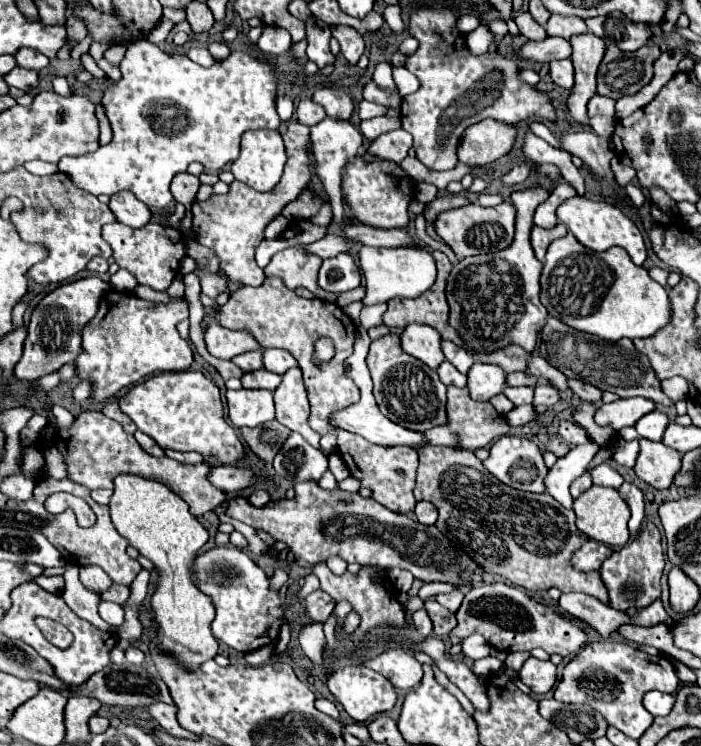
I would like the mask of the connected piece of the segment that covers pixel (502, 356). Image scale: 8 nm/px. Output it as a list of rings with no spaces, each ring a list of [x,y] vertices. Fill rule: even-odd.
[[[508,345],[504,349],[498,349],[498,353],[472,353],[472,355],[480,363],[500,365],[506,373],[524,371],[526,361],[528,361],[528,353],[524,349],[520,349],[520,347],[516,347],[516,345]]]

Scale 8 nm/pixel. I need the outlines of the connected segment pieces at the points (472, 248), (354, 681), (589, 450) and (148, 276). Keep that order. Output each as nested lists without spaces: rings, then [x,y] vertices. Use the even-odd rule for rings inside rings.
[[[470,203],[460,209],[450,209],[440,213],[434,221],[434,231],[456,253],[456,259],[462,261],[464,257],[470,255],[482,255],[506,249],[514,239],[514,221],[516,221],[516,209],[512,203],[500,203],[496,207],[482,207],[478,203]]]
[[[346,665],[338,667],[328,675],[326,681],[330,693],[344,707],[344,711],[358,723],[368,721],[370,717],[392,709],[396,702],[396,690],[390,681],[386,681],[380,673],[364,667],[364,665]]]
[[[592,441],[586,445],[576,445],[570,449],[570,453],[562,459],[556,461],[556,465],[548,471],[544,485],[546,485],[546,493],[552,495],[556,501],[560,501],[560,505],[564,505],[566,509],[572,507],[572,495],[570,495],[570,483],[580,477],[588,463],[592,461],[592,457],[598,453],[598,445],[594,445]]]
[[[116,221],[102,227],[102,237],[112,247],[116,263],[128,269],[138,279],[140,285],[148,285],[156,291],[166,291],[170,287],[178,273],[182,257],[186,257],[186,243],[182,233],[158,223],[148,223],[140,229],[132,229]]]

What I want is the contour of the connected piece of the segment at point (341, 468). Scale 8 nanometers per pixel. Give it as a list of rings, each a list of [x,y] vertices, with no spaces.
[[[333,453],[328,457],[329,469],[332,471],[334,477],[338,482],[343,481],[349,475],[349,469],[344,462],[344,460],[340,457],[339,454]]]

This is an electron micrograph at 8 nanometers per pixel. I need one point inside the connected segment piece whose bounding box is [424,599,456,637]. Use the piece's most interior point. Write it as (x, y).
(444, 621)

